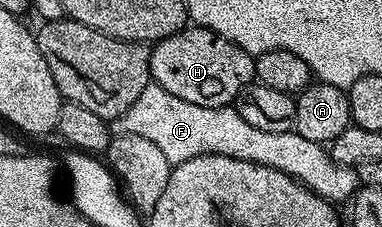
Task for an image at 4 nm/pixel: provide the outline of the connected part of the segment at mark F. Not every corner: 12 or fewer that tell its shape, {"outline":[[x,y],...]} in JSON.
{"outline":[[149,82],[119,116],[172,166],[229,156],[351,201],[355,167],[295,130],[258,130]]}

